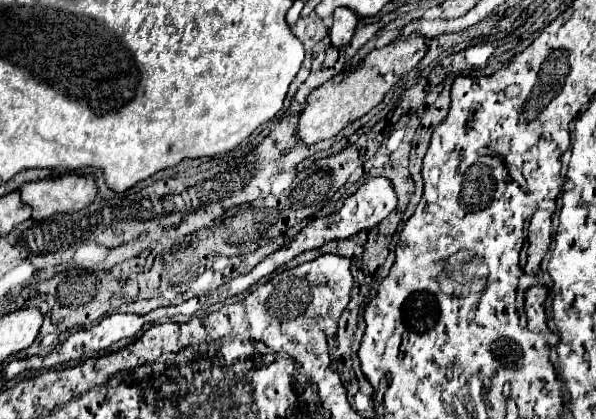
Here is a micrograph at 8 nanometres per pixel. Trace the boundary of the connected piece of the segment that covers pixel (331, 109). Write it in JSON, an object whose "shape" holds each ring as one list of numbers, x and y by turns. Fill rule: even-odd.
{"shape":[[409,36,409,40,393,40,381,50,371,50,355,68,339,72,335,78,321,84,309,94,307,106,299,118,297,138,305,144,315,144,323,138,333,138,347,124,355,122,371,108,375,108,383,100,383,96,397,84,397,80,419,64,427,50,429,40,421,40,421,36]]}

